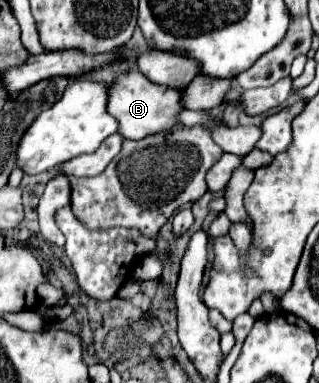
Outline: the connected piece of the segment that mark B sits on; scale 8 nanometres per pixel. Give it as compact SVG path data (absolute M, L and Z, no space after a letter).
M128 70L128 72L120 74L114 80L112 88L110 88L108 112L120 122L118 132L124 134L124 138L128 138L128 140L142 140L142 138L146 138L150 134L172 132L172 130L182 126L178 122L178 116L184 110L182 96L184 96L184 90L152 84L148 78L144 78L144 74Z

